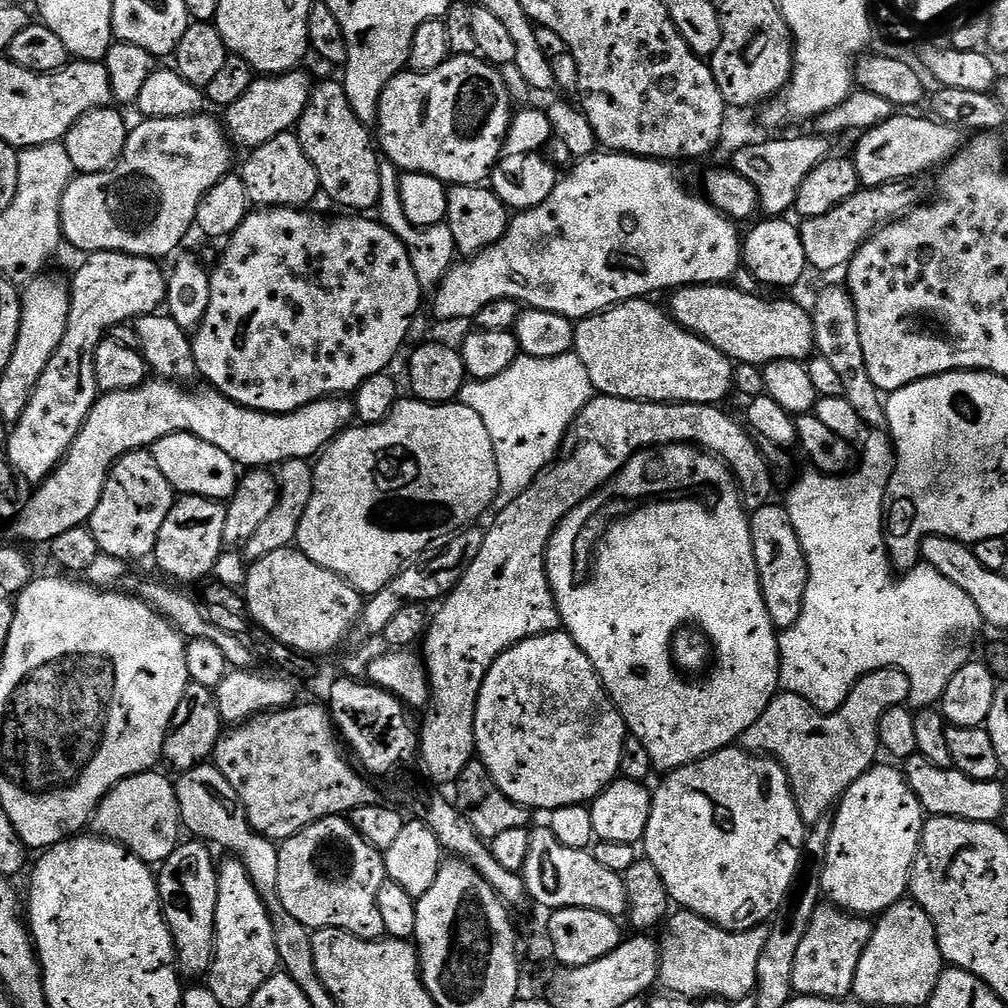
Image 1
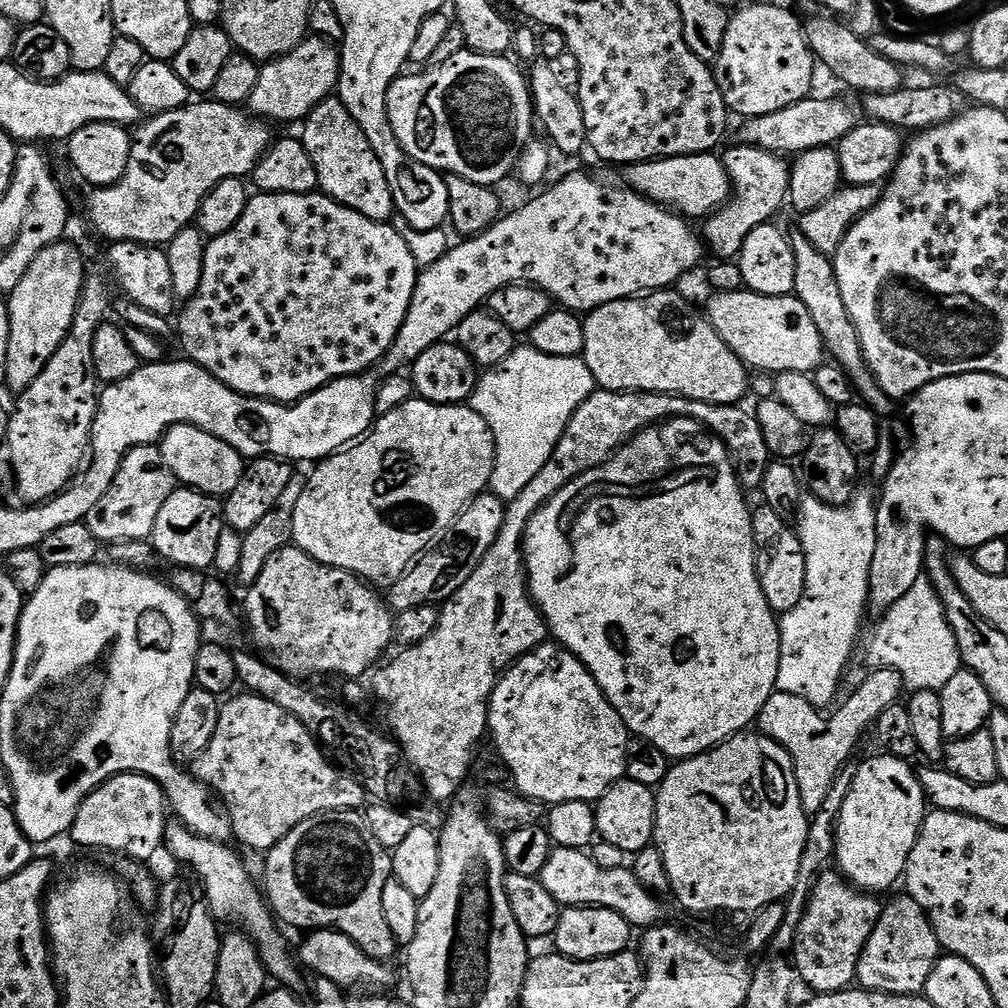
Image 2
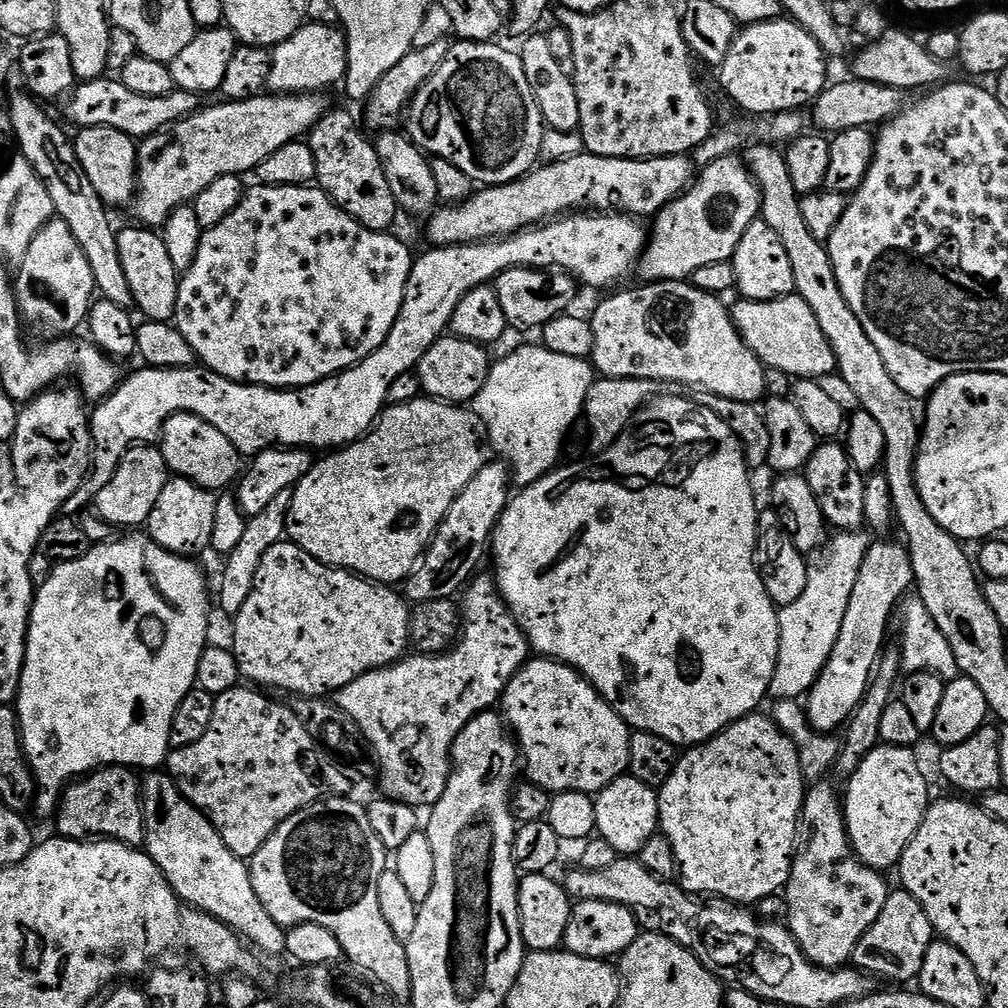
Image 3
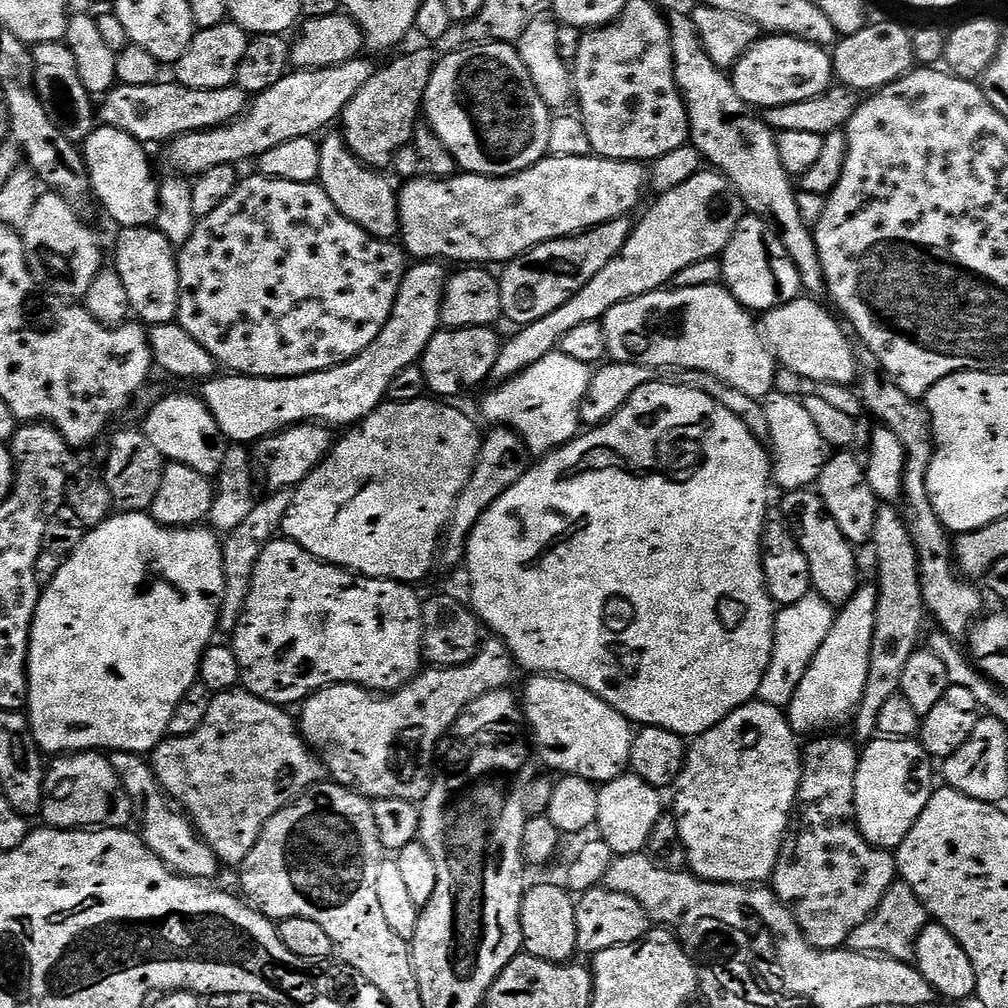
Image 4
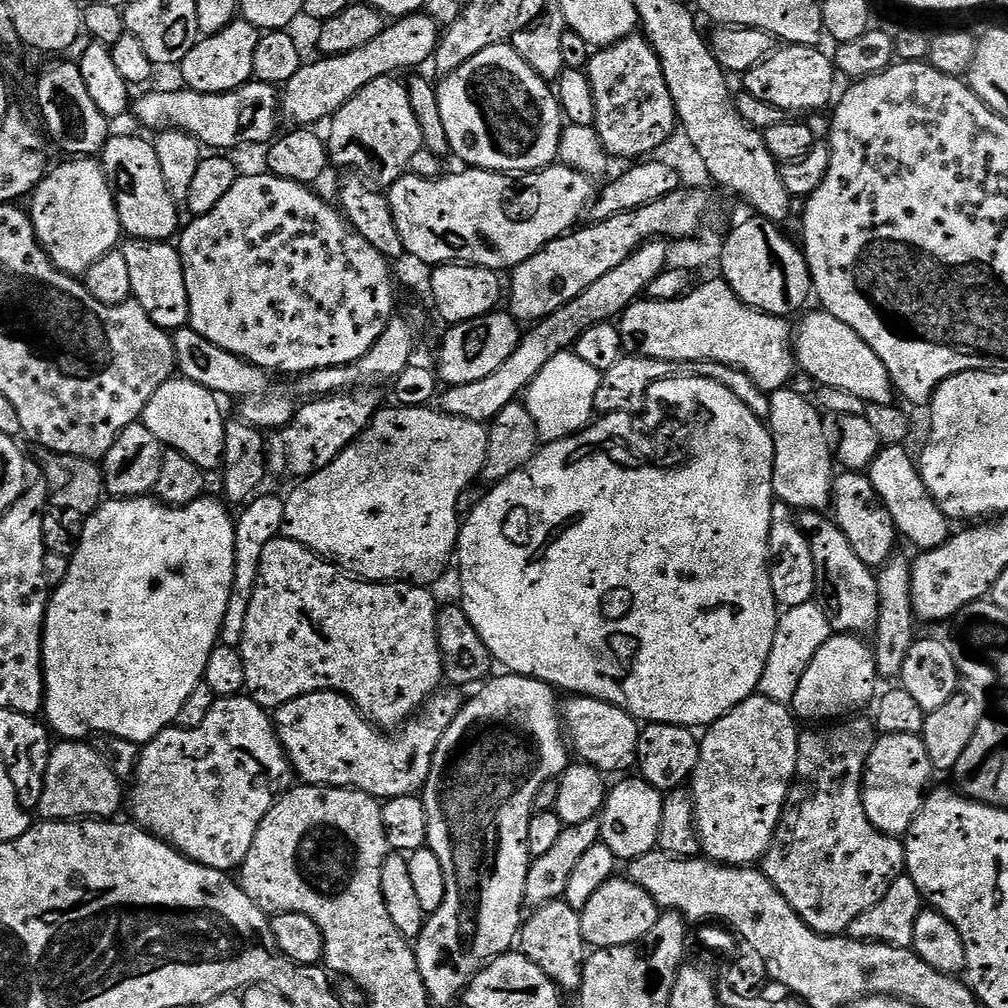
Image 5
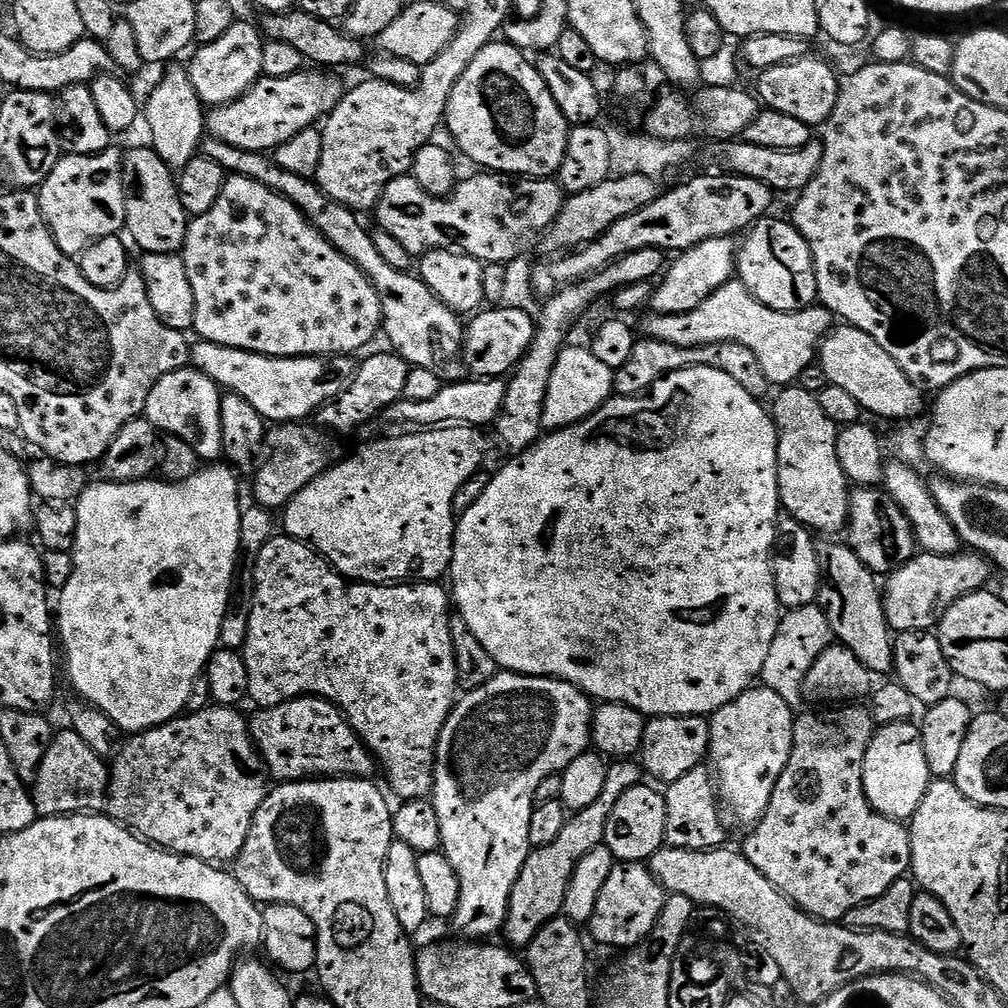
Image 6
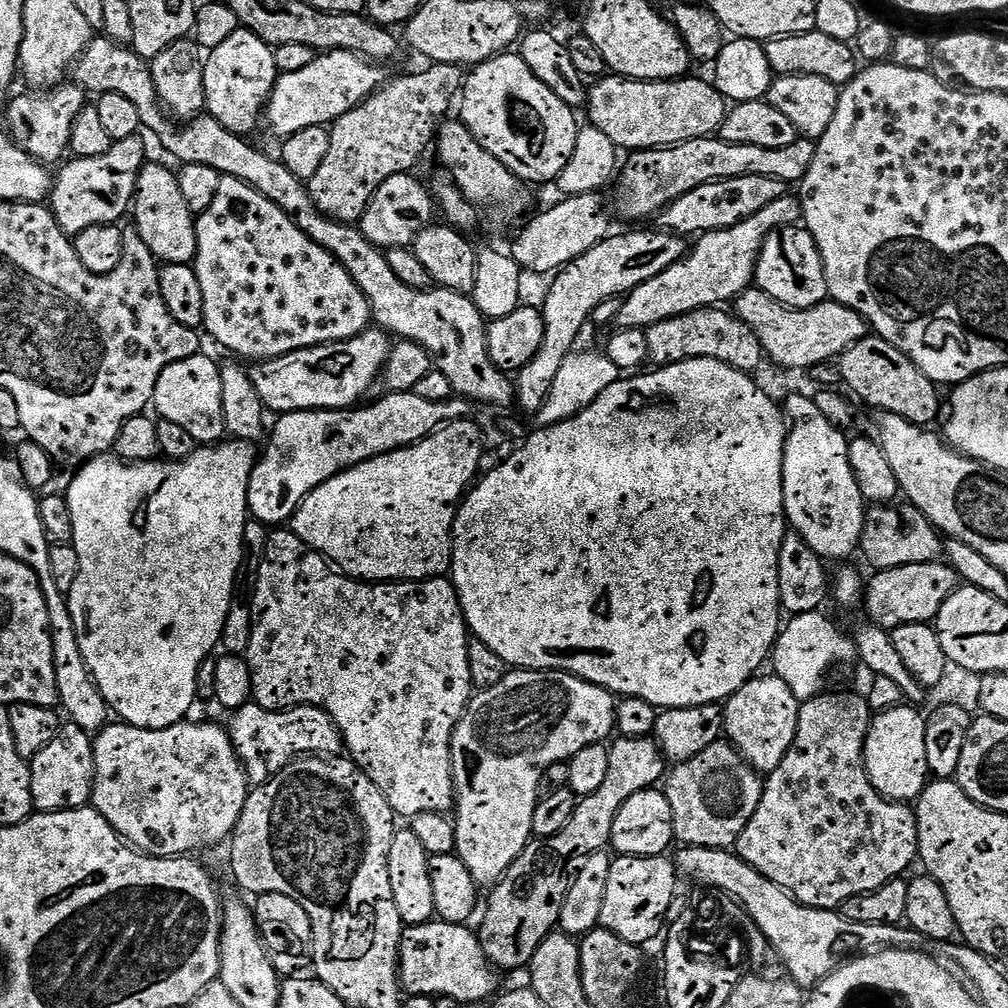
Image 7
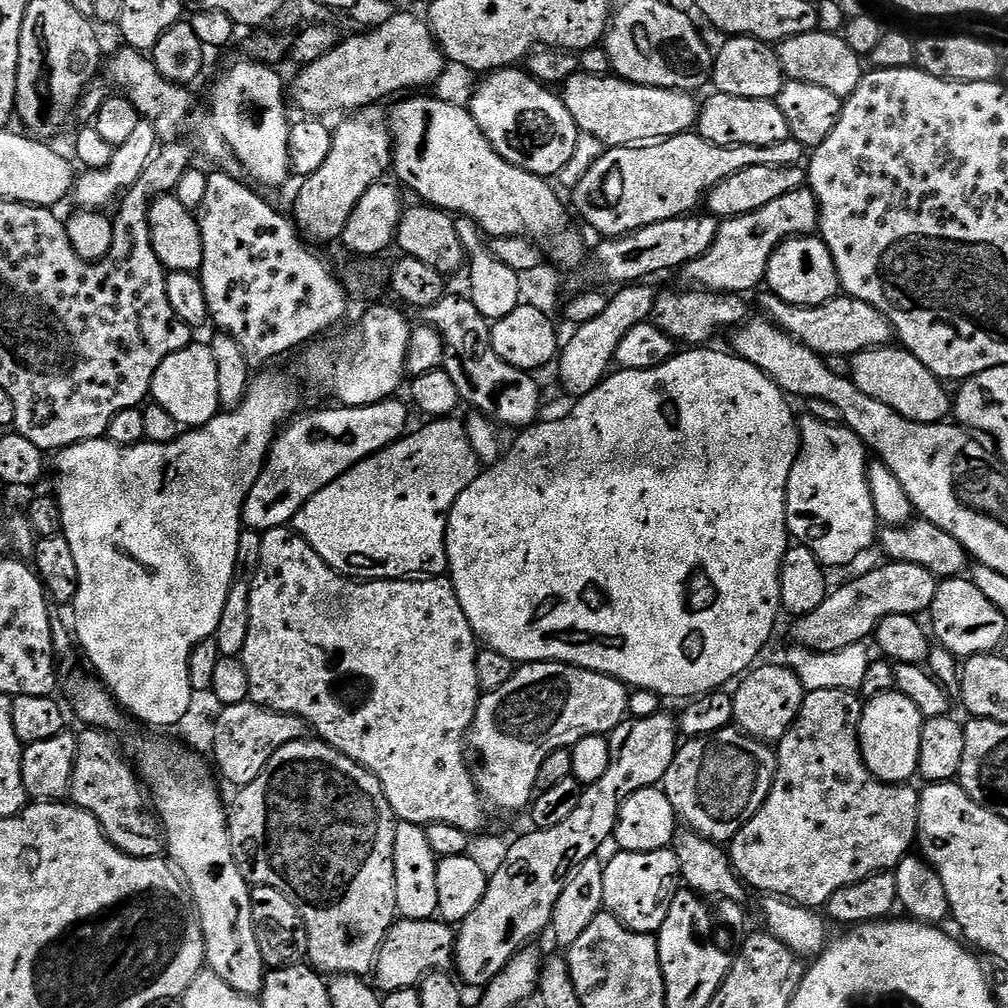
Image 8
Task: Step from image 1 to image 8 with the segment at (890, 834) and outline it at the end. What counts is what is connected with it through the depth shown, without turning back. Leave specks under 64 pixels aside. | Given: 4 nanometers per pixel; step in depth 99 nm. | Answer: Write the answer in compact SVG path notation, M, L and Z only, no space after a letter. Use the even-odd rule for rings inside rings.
M893 690L871 697L860 713L860 753L870 774L877 776L883 784L908 784L911 776L915 777L920 770L920 743L925 719L918 706L900 692Z

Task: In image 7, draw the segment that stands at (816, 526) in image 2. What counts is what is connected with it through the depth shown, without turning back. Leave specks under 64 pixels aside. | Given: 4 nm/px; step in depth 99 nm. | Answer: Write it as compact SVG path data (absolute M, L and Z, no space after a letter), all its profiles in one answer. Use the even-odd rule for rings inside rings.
M823 611L807 612L792 616L781 627L780 635L776 637L776 645L770 653L770 668L786 686L790 686L790 694L798 701L806 701L819 696L825 691L824 679L828 671L835 664L848 664L857 659L856 642L851 635L848 636L832 620L824 617Z

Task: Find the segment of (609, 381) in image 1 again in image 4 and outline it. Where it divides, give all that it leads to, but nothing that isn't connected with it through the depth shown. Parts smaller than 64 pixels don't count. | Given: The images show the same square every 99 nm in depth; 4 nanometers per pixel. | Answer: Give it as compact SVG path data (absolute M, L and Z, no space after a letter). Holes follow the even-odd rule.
M723 283L710 284L704 286L694 286L693 288L677 288L675 286L665 287L658 292L650 294L642 294L638 298L630 298L626 302L622 302L618 306L614 306L614 310L610 310L603 318L604 333L606 334L606 342L608 343L608 356L618 364L641 364L653 370L659 368L676 368L675 370L683 370L685 372L705 372L711 376L717 376L724 384L729 384L731 388L738 390L754 398L763 401L772 395L776 386L776 374L778 371L778 361L771 348L768 347L767 340L764 339L761 329L754 321L753 313L749 309L744 308L734 298L734 294L729 292Z

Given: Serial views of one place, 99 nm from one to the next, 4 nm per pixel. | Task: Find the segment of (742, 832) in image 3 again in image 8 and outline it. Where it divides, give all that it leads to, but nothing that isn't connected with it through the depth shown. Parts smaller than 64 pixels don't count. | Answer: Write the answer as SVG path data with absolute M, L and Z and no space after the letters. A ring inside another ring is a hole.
M780 663L781 665L763 664L753 667L735 685L736 692L731 693L732 718L735 727L745 732L747 736L765 742L779 742L796 721L796 715L802 706L806 693L802 682L791 668L783 663Z

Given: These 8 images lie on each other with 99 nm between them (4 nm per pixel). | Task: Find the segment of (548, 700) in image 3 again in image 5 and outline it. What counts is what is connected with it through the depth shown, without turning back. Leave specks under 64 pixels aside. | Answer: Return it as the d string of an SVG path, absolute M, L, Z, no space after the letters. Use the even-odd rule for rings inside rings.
M573 695L562 704L562 723L566 729L570 748L585 764L592 764L605 774L620 772L623 768L636 764L636 747L640 737L641 725L636 717L622 709L595 700L593 696Z

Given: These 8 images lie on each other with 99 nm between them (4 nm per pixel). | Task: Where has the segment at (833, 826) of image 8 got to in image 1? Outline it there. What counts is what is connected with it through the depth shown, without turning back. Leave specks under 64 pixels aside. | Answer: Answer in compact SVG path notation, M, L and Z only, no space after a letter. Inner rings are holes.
M821 902L814 910L814 918L806 930L806 938L802 938L798 945L798 954L794 957L793 993L827 1000L851 997L854 974L870 942L873 927L871 919L853 916L834 904Z

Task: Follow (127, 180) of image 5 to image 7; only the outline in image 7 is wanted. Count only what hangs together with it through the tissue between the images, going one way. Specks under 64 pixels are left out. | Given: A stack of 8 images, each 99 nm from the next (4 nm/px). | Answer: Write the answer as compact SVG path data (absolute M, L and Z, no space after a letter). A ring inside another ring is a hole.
M145 163L136 183L136 195L130 212L133 217L136 215L136 233L140 235L142 242L146 242L146 246L150 246L150 254L154 254L157 261L164 264L192 264L195 261L198 246L196 216L190 210L190 206L186 206L186 198L182 198L182 190L178 187L178 178L173 169L168 169L164 164Z

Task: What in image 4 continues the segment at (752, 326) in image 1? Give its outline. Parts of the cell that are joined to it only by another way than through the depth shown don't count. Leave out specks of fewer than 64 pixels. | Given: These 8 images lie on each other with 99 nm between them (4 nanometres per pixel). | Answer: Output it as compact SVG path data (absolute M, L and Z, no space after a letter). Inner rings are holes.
M801 298L780 308L771 308L763 313L762 335L777 361L783 367L802 374L802 378L810 378L817 384L834 382L855 385L858 380L856 352L848 341L849 333L845 325L839 319L836 321L820 303L816 298Z

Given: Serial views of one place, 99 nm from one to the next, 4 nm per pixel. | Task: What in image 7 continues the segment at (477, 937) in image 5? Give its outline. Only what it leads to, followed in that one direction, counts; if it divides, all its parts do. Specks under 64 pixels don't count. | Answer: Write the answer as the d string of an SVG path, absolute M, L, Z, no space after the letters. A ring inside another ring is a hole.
M512 670L508 675L498 682L498 686L477 691L468 703L468 708L464 716L452 731L452 772L453 786L455 788L454 823L456 825L456 851L455 855L460 857L460 861L470 870L477 886L491 886L497 884L504 877L506 870L522 854L522 850L528 845L528 841L533 839L532 819L536 809L536 801L540 799L540 783L542 774L550 766L563 764L574 758L578 750L582 750L591 744L603 744L617 731L616 709L618 700L613 693L608 692L602 686L594 686L594 682L586 682L569 672L553 672L551 670Z

